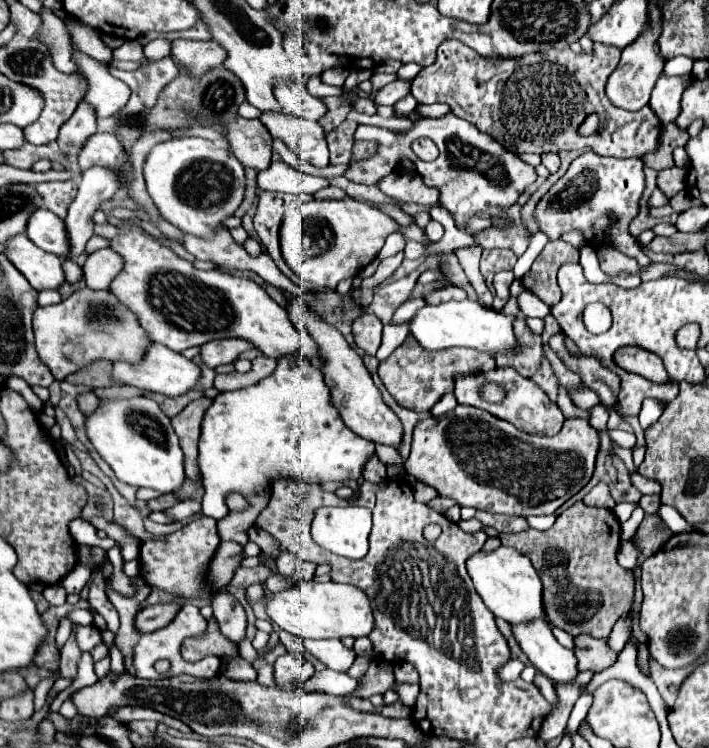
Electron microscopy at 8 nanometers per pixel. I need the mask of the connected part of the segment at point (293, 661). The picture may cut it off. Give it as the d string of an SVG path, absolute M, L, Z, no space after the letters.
M285 652L275 662L275 682L281 688L289 688L295 682L307 682L315 674L315 666L307 662L303 656L293 652Z

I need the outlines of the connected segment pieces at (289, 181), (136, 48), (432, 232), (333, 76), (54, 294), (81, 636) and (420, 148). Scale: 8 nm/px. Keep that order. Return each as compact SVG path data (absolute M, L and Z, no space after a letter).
M273 162L267 170L257 176L261 190L269 192L291 192L291 194L313 194L329 186L327 178L309 176L285 162Z
M129 40L121 48L113 50L113 60L141 60L141 58L143 58L143 48L137 40Z
M430 220L425 228L425 233L431 242L436 243L442 238L444 228L439 222Z
M329 68L321 74L323 82L327 82L331 86L339 86L339 88L345 84L347 76L349 76L349 70L345 70L345 68Z
M41 290L39 292L39 306L49 306L49 304L59 304L61 294L59 290Z
M93 624L89 626L77 626L75 630L75 640L81 652L89 652L93 650L97 644L101 644L101 630Z
M420 138L411 144L411 150L415 152L417 158L423 161L433 161L439 155L439 150L434 142L429 138Z

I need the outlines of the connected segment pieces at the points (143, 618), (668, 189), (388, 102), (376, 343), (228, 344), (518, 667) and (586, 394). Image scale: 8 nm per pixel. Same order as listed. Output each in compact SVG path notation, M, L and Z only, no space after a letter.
M161 602L161 604L155 604L155 606L147 606L137 614L135 624L141 632L153 632L153 630L163 628L169 622L173 622L173 616L179 610L181 610L179 602Z
M667 168L661 170L657 176L657 188L667 196L673 198L677 192L685 190L685 178L687 178L687 170L685 168Z
M395 80L387 86L383 86L377 94L375 94L375 104L377 106L393 106L397 100L401 100L405 94L409 94L411 82L403 82L403 80Z
M361 314L355 322L353 322L353 336L355 336L355 344L365 352L375 356L375 352L381 346L381 330L383 324L375 314Z
M213 340L213 342L207 342L201 346L201 362L209 368L217 368L221 364L231 364L233 360L237 360L237 356L245 350L251 350L253 346L245 340Z
M507 660L503 666L499 666L497 674L503 682L509 682L509 680L517 680L521 676L523 668L525 668L525 664L521 660Z
M577 388L577 390L571 390L569 392L569 398L571 402L581 408L581 410L589 410L591 406L595 406L599 402L599 396L591 390L591 388Z

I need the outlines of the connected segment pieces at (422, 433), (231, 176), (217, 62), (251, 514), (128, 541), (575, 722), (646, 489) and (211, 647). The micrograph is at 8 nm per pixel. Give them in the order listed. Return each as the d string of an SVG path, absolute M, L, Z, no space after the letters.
M459 406L459 420L453 416L453 420L423 420L417 424L405 470L415 480L433 486L439 496L453 498L461 506L471 506L491 514L541 516L553 514L591 480L597 452L599 432L593 430L583 418L567 418L557 436L545 438L521 432L513 424L495 418L485 410L477 410L473 406Z
M171 138L157 144L145 160L143 176L147 182L147 192L159 208L161 216L173 226L181 228L185 234L193 234L199 238L211 238L213 230L223 224L225 218L233 216L245 192L245 170L241 168L241 162L227 148L203 138Z
M173 40L173 56L179 64L187 66L193 76L201 76L211 68L217 68L225 62L225 48L221 48L215 40Z
M257 494L257 496L247 496L249 506L245 510L239 512L229 512L225 518L221 518L217 522L217 530L221 540L231 540L237 542L241 546L245 546L249 542L247 530L255 524L257 514L267 506L269 502L269 494Z
M93 516L89 520L97 530L105 530L109 538L113 538L119 548L121 548L121 554L125 560L135 560L139 556L139 548L141 548L141 540L137 536L133 536L125 526L117 524L117 522L109 522L105 520L103 516Z
M583 694L583 696L577 700L577 704L575 704L573 712L571 712L571 718L569 718L569 722L567 722L569 730L575 732L575 730L579 728L579 724L581 724L581 720L585 718L589 706L591 706L591 696L585 696L585 694Z
M633 472L631 478L633 478L633 486L637 486L637 490L639 490L641 494L659 494L659 492L661 492L659 482L655 484L655 480L649 480L649 478L641 476L639 472Z
M215 618L209 620L205 636L185 638L185 644L183 644L183 658L187 662L197 662L205 656L219 656L219 658L235 656L235 652L237 652L237 646L221 636Z

